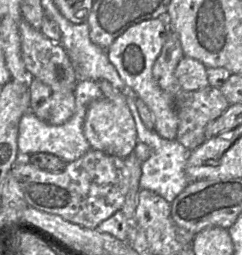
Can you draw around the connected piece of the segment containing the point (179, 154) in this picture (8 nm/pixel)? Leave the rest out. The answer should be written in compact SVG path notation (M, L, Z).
M127 94L126 103L135 122L138 142L145 143L151 149L151 155L141 165L139 189L153 191L171 203L191 182L185 173L185 165L191 150L176 139L165 139L154 129L148 129L141 120L134 98L129 94Z

